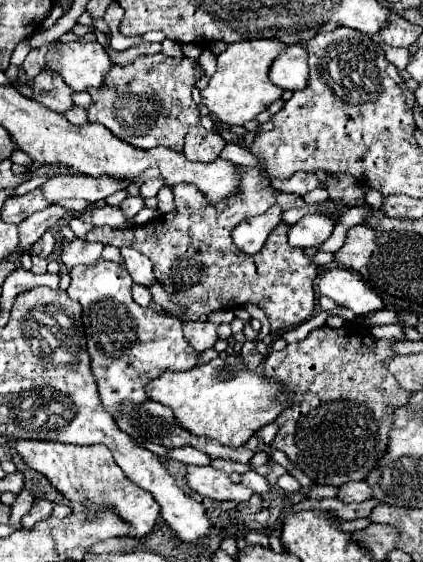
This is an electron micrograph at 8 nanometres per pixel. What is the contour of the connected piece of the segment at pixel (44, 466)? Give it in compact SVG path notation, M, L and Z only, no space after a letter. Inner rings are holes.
M18 441L16 451L22 455L28 467L42 473L68 501L84 507L88 503L108 505L124 523L128 523L128 537L140 539L154 529L160 517L160 505L148 491L136 487L136 483L124 475L106 447L76 447L54 441Z

